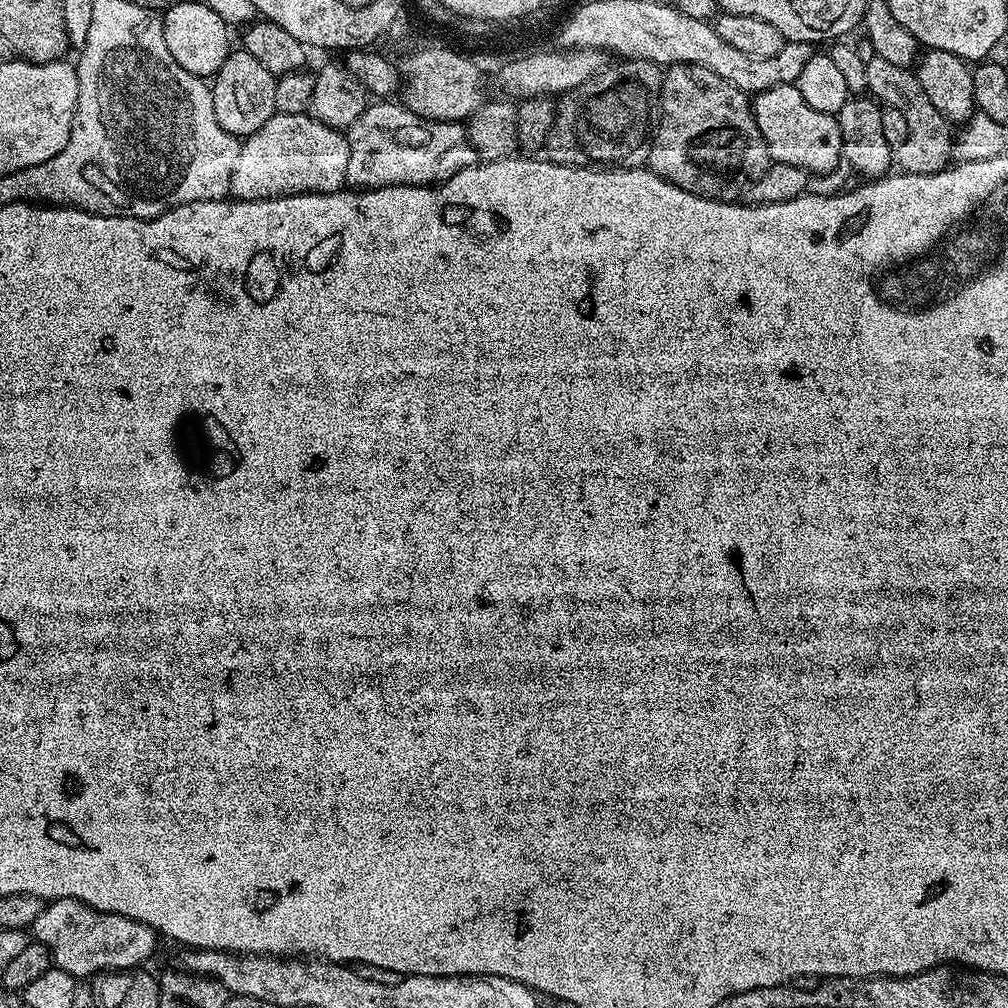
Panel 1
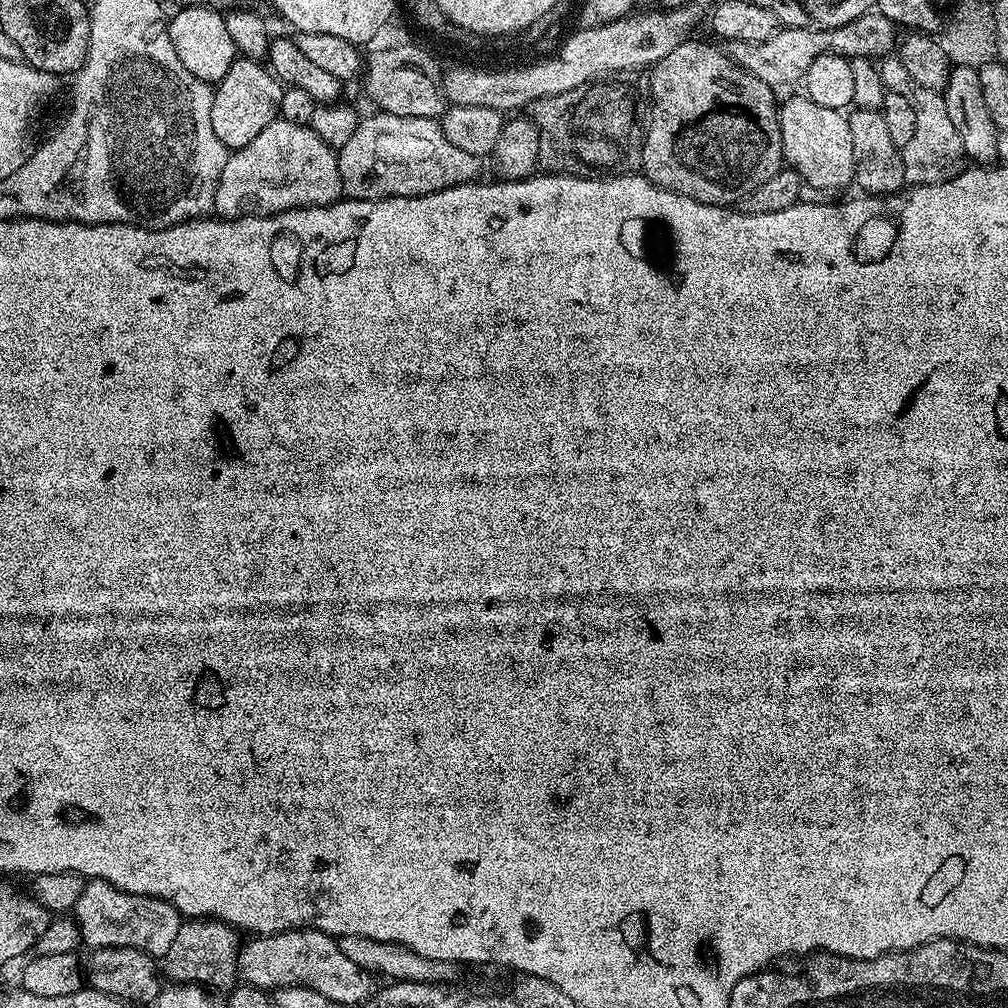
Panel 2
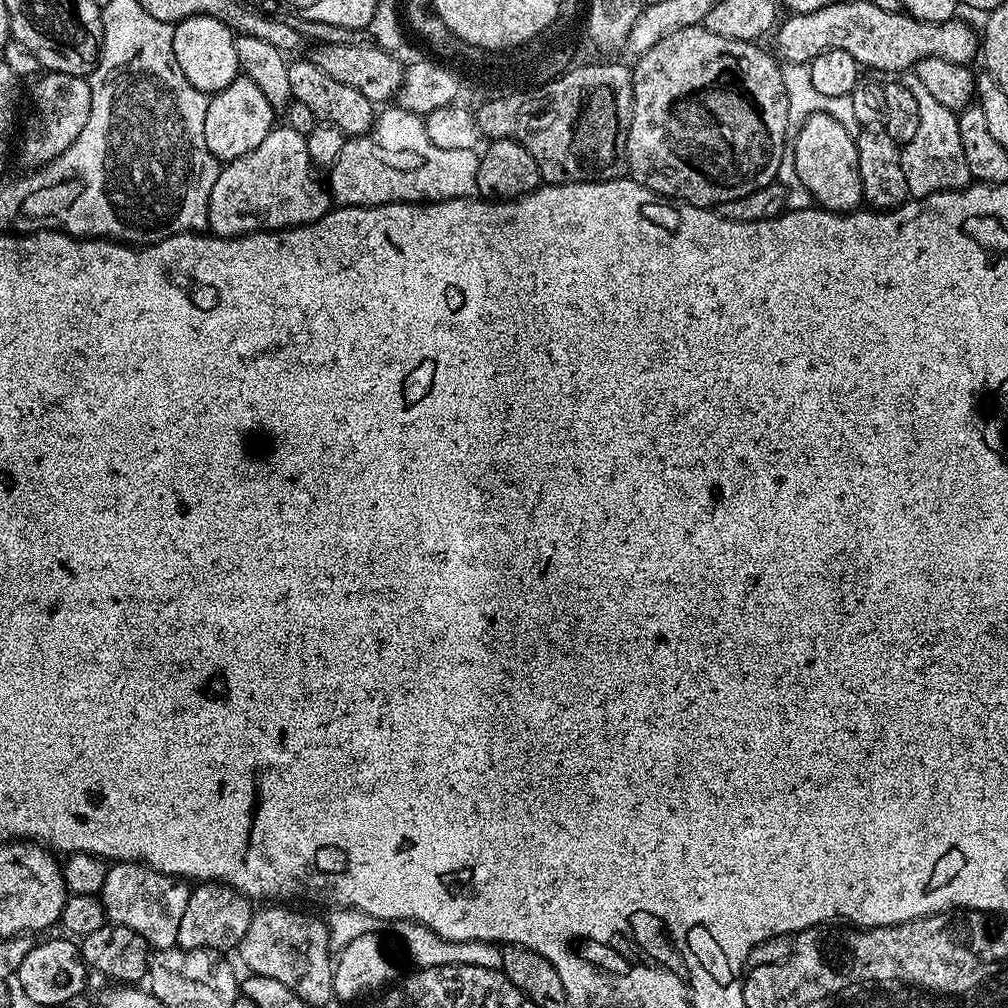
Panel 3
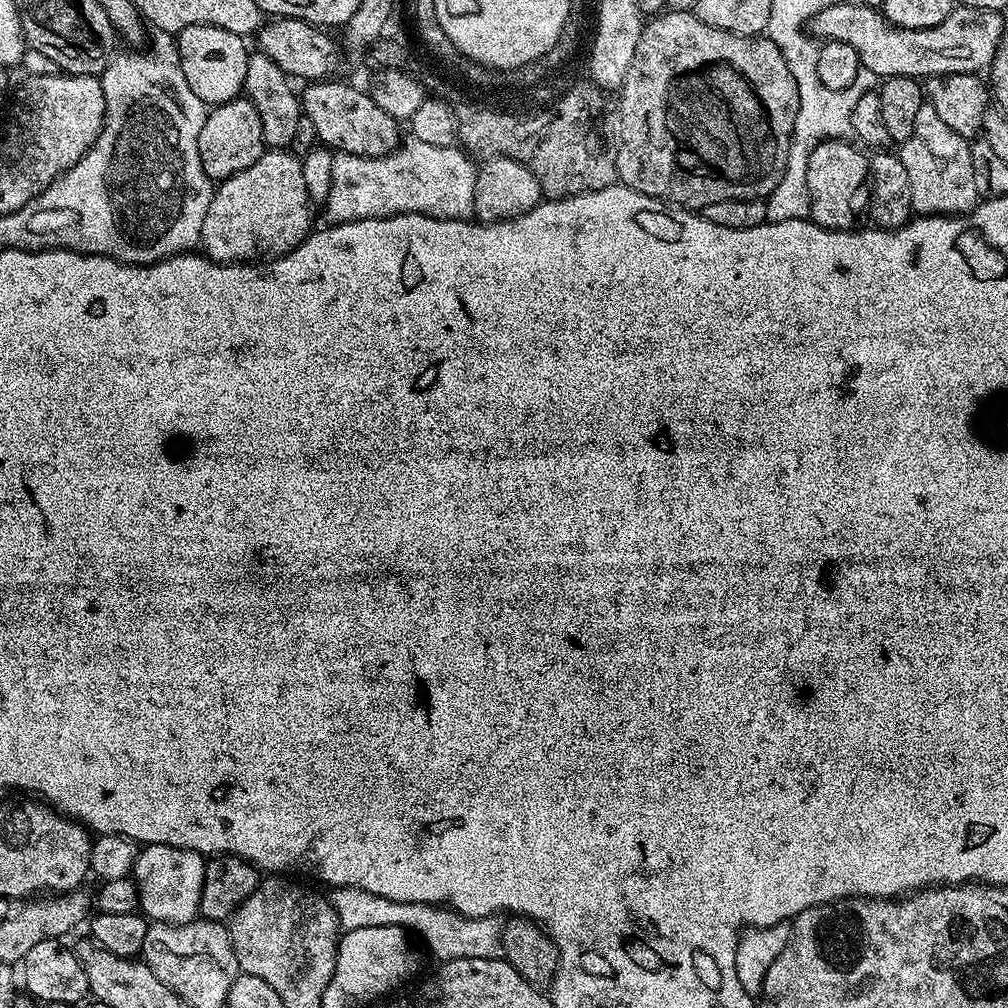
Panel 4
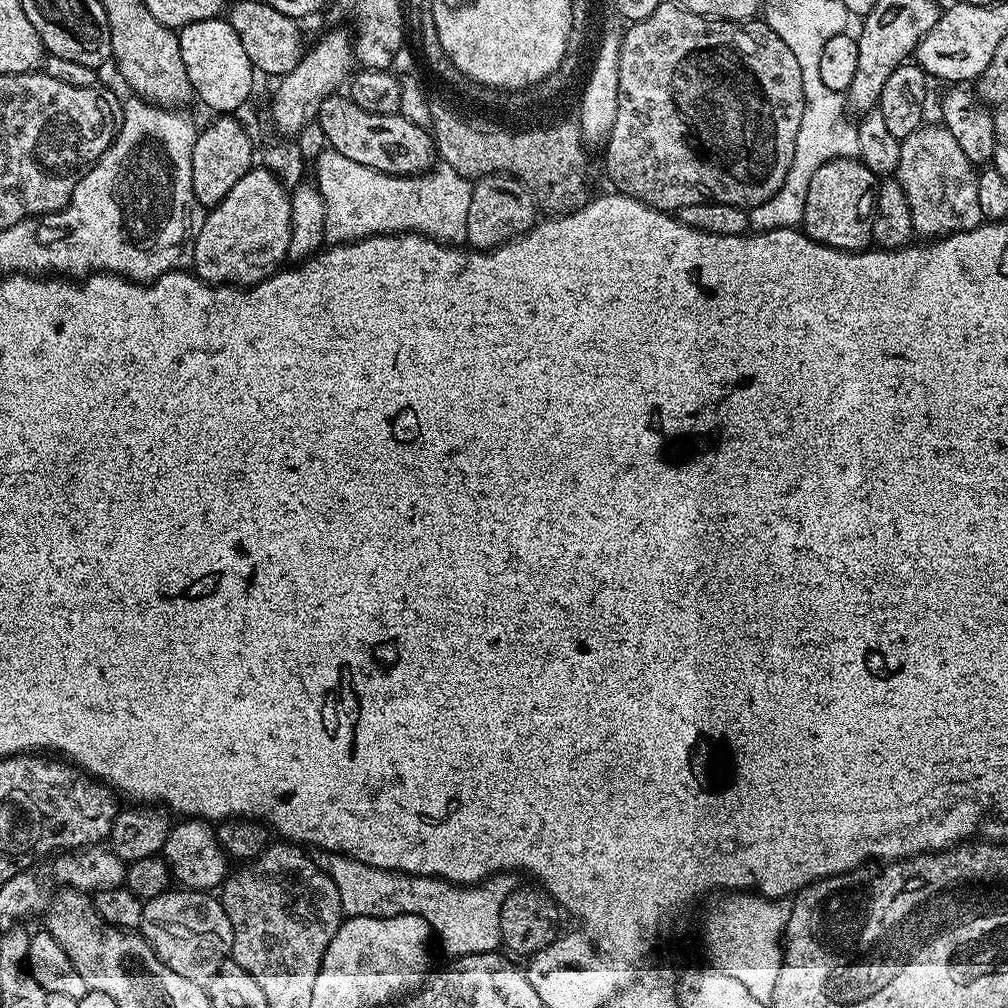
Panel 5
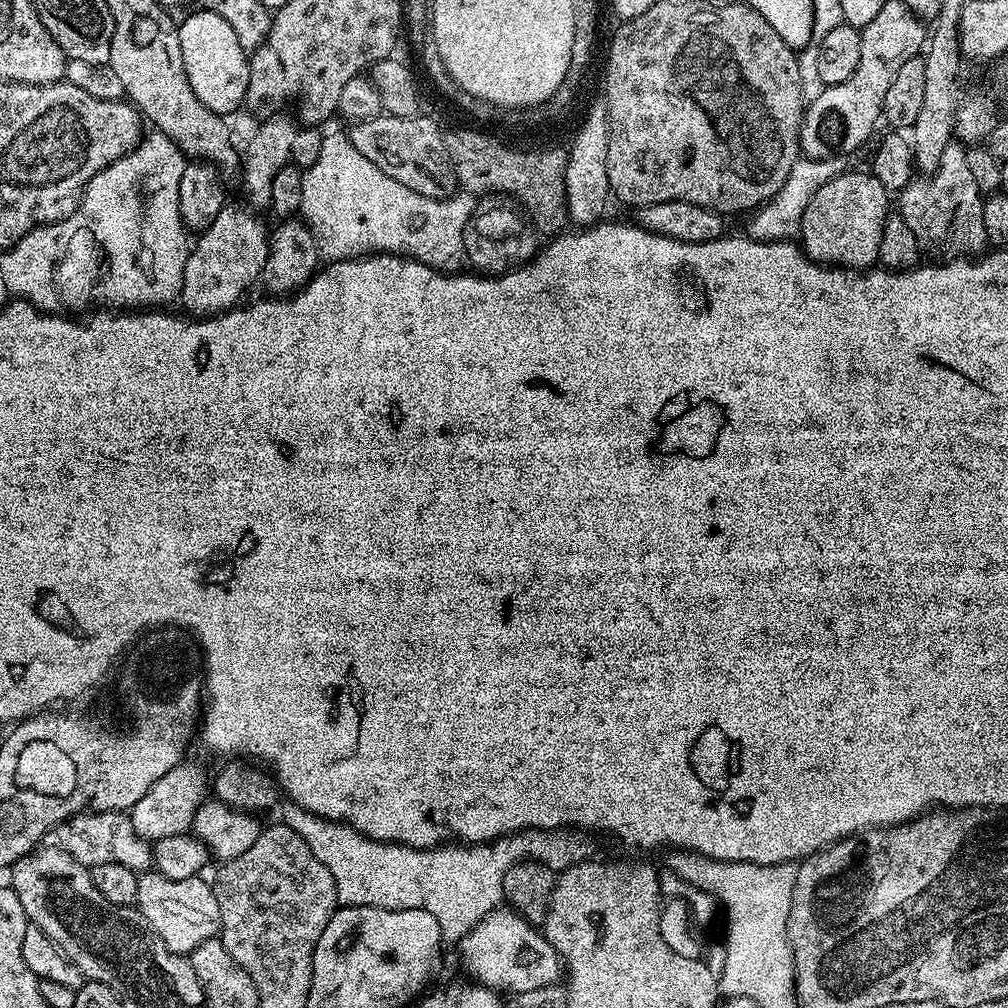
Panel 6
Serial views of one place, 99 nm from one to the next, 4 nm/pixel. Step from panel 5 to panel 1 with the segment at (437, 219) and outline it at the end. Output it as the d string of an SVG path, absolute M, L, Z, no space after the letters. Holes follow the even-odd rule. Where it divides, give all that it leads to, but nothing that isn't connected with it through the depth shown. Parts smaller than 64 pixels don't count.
M400 102L369 103L351 126L350 143L347 183L360 190L443 184L462 169L473 167L478 160L463 123L427 120Z

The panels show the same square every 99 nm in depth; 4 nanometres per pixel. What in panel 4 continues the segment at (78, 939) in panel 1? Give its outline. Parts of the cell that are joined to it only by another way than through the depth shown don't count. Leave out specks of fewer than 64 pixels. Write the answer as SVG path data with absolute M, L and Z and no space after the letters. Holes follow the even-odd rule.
M145 844L132 863L131 879L136 882L138 908L149 921L188 924L197 919L204 881L206 857L202 852L169 844Z

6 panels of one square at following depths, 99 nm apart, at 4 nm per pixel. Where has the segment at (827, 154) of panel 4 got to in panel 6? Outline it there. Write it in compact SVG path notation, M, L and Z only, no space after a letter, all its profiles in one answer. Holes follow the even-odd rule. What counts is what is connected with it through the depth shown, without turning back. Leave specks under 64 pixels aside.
M849 170L826 182L810 198L806 214L802 214L799 243L805 256L818 264L868 270L879 261L882 226L890 214L890 193L871 171Z

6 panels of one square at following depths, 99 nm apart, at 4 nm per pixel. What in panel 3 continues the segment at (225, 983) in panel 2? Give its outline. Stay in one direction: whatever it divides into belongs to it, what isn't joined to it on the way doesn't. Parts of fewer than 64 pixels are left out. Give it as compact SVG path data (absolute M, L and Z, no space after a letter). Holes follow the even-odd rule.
M200 882L188 893L186 910L178 926L177 945L182 948L207 948L209 950L235 949L242 942L246 930L250 928L253 901L237 892L228 884Z

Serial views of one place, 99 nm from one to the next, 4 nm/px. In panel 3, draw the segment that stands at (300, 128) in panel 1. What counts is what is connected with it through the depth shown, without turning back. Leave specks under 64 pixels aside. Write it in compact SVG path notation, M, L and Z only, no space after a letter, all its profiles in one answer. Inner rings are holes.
M276 126L270 134L266 134L265 140L259 146L254 146L250 154L246 154L237 160L229 160L221 167L218 178L214 182L214 190L210 190L210 202L208 203L208 228L217 236L248 236L251 232L265 230L279 230L282 228L296 228L300 224L313 224L318 218L322 218L333 207L334 201L326 187L325 181L315 176L314 165L310 158L310 150L306 150L305 136L298 134L298 130L290 130L287 126Z

